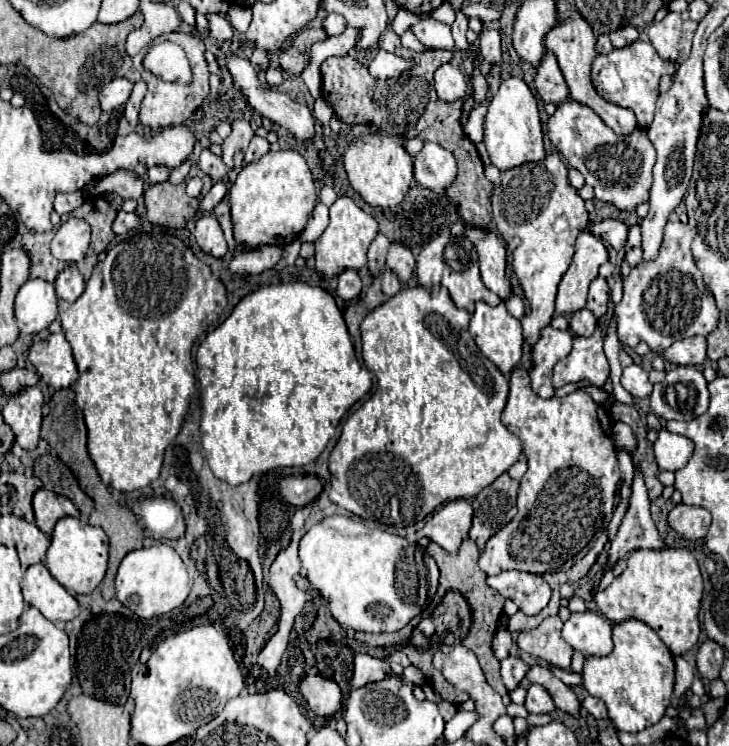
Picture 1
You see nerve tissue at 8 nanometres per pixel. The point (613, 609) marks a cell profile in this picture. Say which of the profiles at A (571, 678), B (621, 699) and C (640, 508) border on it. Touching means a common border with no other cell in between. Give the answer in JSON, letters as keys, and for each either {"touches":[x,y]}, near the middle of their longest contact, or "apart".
{"A":"apart","B":{"touches":[653,630]},"C":{"touches":[646,548]}}

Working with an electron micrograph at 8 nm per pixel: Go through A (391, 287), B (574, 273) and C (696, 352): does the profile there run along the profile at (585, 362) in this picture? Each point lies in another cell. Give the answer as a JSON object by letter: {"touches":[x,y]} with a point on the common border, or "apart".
{"A":"apart","B":"apart","C":"apart"}

